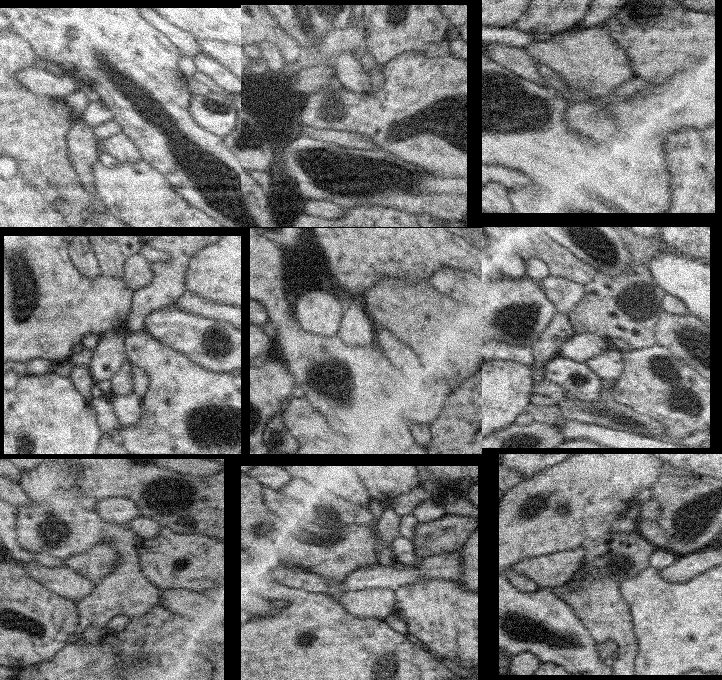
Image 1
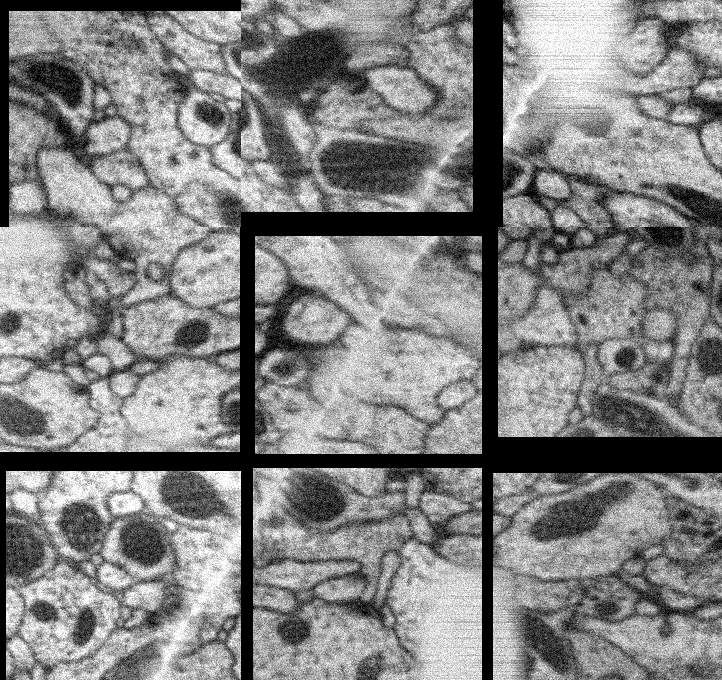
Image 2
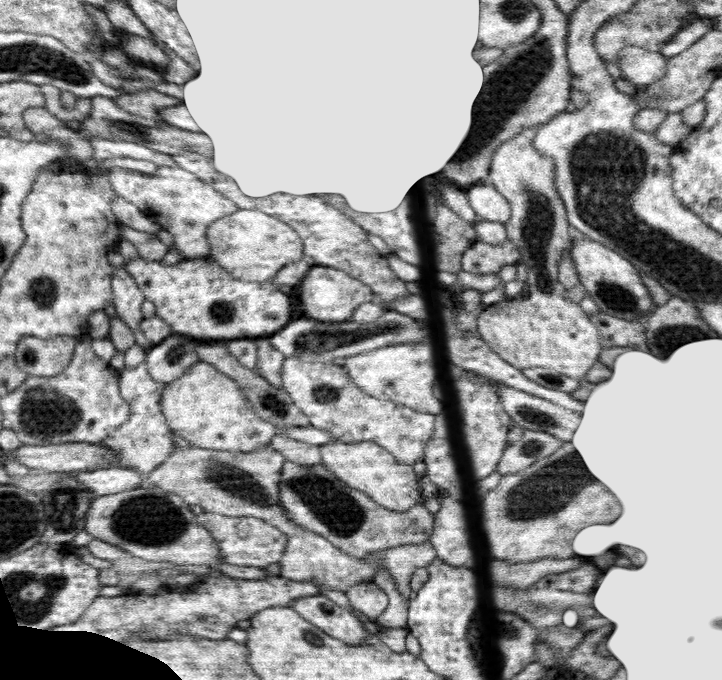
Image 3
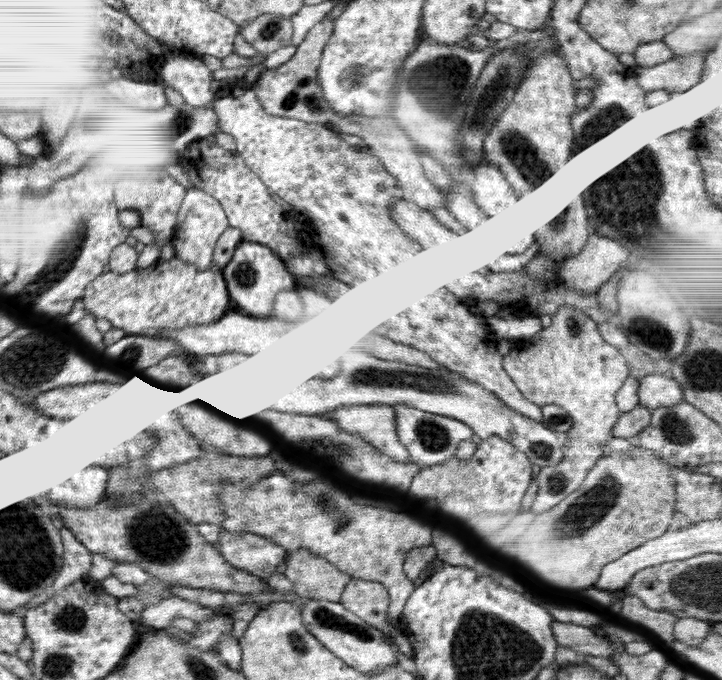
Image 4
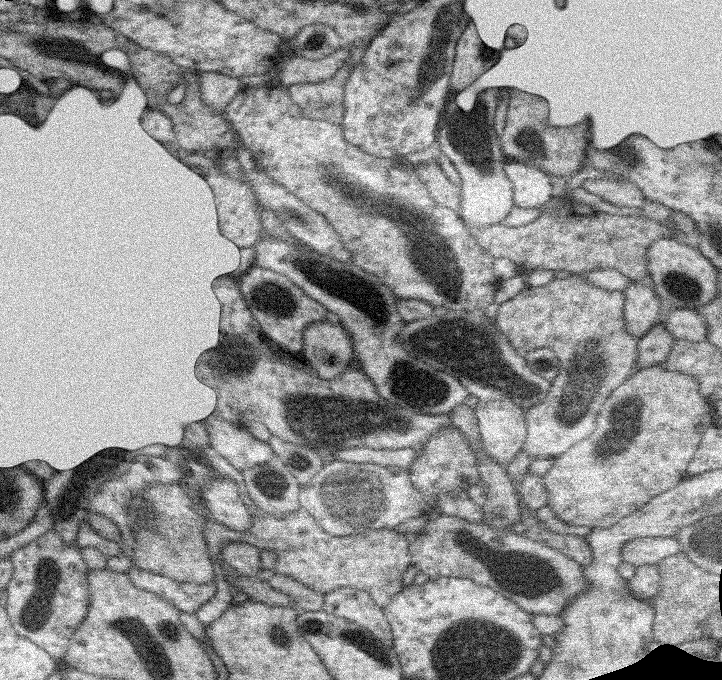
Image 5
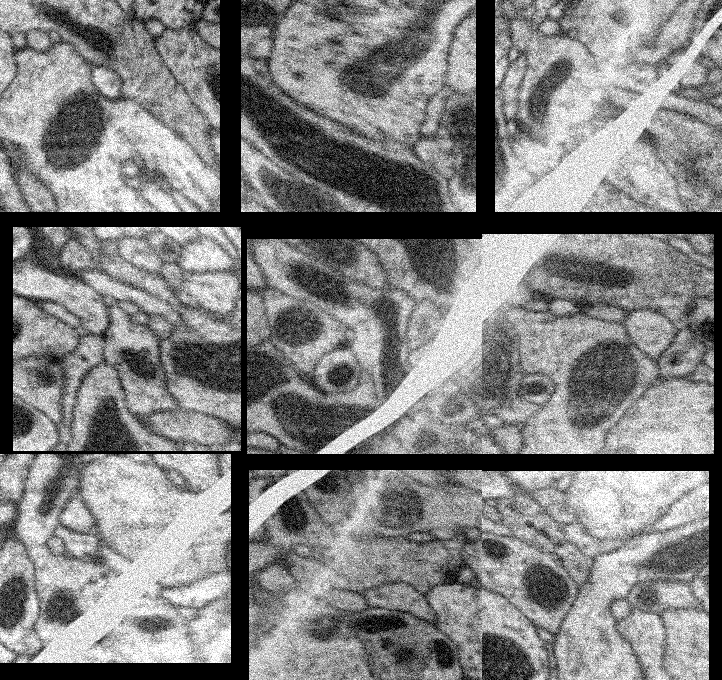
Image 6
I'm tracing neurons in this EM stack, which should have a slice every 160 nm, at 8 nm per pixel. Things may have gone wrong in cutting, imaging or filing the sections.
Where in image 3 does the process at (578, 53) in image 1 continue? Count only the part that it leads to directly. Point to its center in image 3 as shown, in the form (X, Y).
(642, 66)

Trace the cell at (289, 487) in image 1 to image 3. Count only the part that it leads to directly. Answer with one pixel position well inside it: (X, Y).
(366, 467)

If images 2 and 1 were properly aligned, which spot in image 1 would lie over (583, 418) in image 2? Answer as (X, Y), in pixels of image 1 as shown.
(533, 415)

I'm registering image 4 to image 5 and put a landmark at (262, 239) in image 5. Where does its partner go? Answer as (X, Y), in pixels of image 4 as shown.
(240, 216)

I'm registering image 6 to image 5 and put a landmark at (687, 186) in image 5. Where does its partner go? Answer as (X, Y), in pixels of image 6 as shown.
(716, 187)

